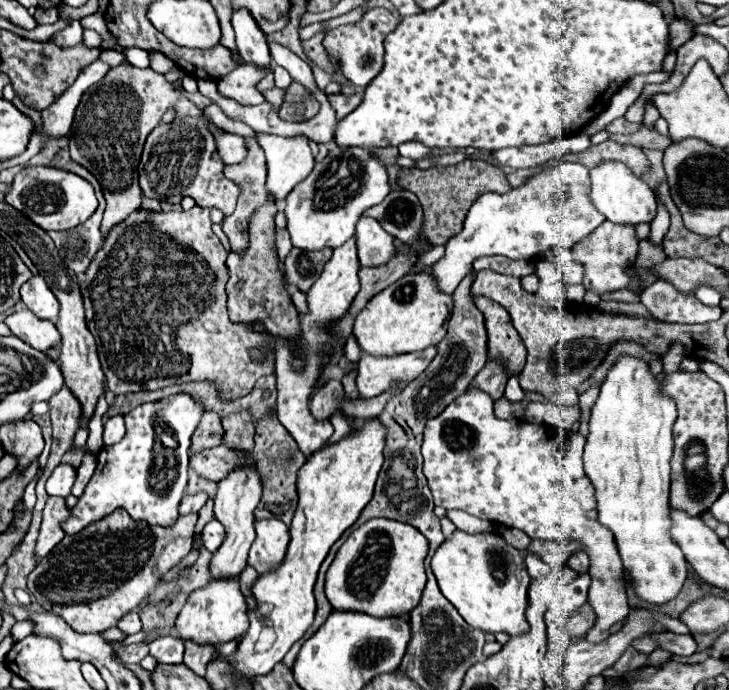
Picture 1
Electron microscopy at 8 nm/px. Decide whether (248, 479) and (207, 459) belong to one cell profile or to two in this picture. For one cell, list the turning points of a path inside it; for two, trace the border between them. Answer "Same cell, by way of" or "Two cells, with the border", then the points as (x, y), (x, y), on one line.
Two cells, with the border (216, 483), (219, 480), (225, 478), (225, 476), (227, 476), (229, 472), (232, 472), (236, 467), (240, 467), (242, 465), (255, 466)

